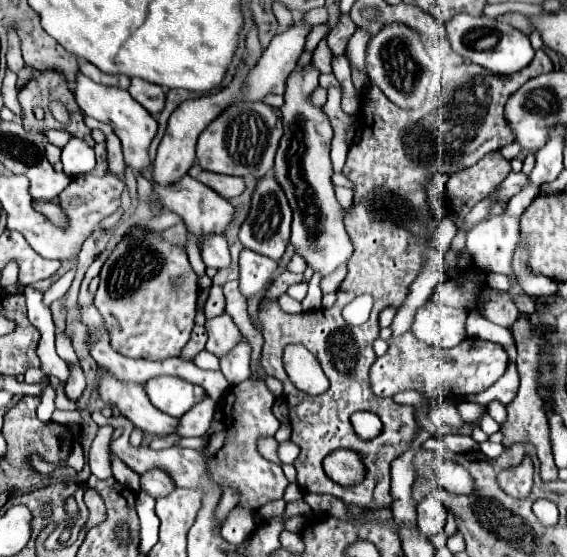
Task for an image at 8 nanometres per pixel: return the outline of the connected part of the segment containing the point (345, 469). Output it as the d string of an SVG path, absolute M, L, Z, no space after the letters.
M343 448L331 452L323 460L323 468L325 468L325 474L341 486L359 484L365 477L365 466L363 466L361 456L357 452L343 450Z

